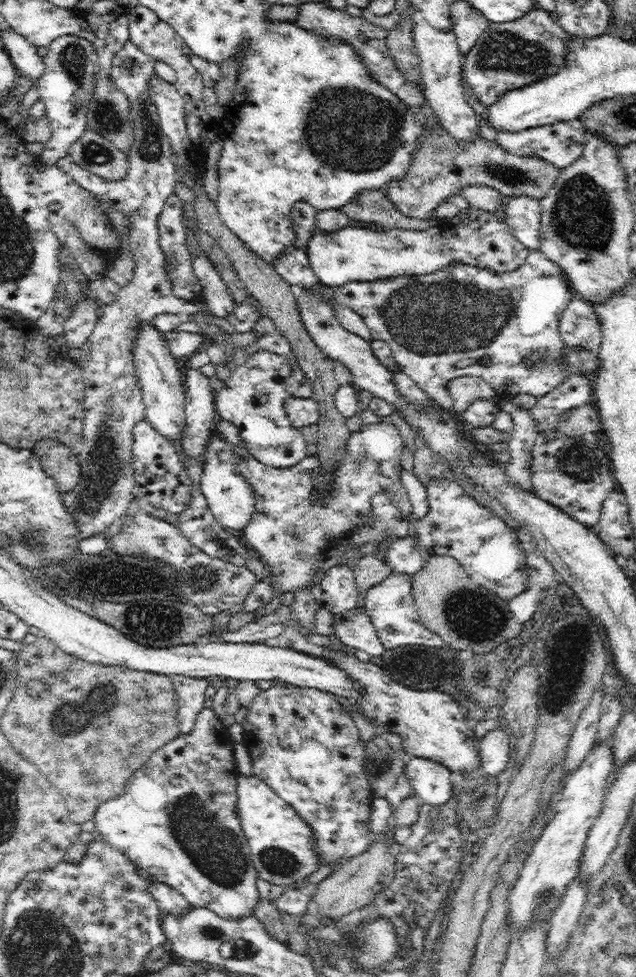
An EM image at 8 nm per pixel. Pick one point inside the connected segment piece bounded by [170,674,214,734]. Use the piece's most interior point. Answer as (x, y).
(191, 691)

